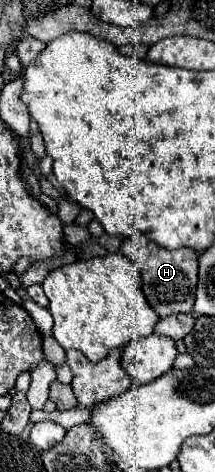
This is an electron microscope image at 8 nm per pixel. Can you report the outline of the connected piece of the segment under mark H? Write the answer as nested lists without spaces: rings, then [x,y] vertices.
[[[143,233],[127,237],[119,247],[123,255],[127,255],[133,265],[139,269],[141,275],[141,289],[149,301],[149,305],[157,311],[159,317],[177,315],[177,313],[191,313],[195,301],[195,285],[197,285],[197,253],[189,247],[179,249],[165,249],[155,241],[147,239]]]

